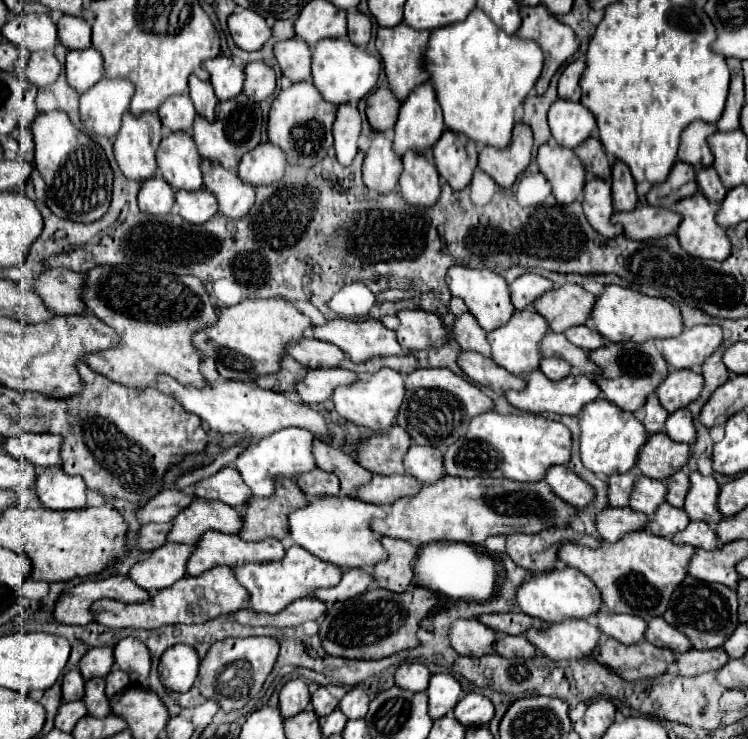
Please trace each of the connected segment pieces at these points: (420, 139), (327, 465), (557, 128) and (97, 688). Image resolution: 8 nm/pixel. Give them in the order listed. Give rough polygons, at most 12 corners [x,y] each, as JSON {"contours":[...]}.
{"contours":[[[430,82],[400,106],[392,150],[424,152],[444,132]],[[314,440],[318,468],[340,480],[340,496],[356,498],[372,472],[340,448]],[[556,100],[548,110],[552,138],[576,148],[596,128],[580,102]],[[104,680],[86,682],[84,704],[90,716],[104,718],[110,704]]]}

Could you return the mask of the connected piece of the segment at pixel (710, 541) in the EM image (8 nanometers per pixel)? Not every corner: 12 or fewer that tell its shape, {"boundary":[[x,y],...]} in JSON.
{"boundary":[[692,522],[672,540],[694,548],[716,550],[722,546],[716,530]]}

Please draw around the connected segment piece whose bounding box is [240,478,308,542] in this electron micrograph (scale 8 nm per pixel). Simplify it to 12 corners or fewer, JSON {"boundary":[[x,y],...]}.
{"boundary":[[280,478],[272,498],[250,498],[240,536],[288,536],[288,512],[308,500]]}

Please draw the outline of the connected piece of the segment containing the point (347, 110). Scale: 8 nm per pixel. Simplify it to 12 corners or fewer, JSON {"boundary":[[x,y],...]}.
{"boundary":[[354,104],[338,106],[332,134],[336,160],[352,164],[362,118]]}

